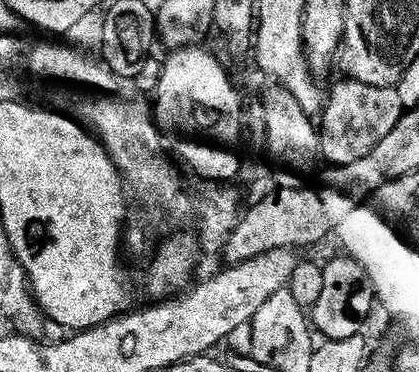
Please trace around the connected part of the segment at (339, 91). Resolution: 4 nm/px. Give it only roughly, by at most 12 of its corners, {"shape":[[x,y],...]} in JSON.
{"shape":[[341,79],[319,117],[320,156],[363,159],[402,112],[396,88]]}

